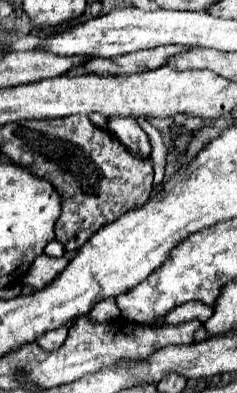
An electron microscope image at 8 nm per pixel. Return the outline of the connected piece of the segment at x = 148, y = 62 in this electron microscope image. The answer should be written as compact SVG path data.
M162 46L162 48L150 48L142 52L130 52L126 56L116 58L90 58L80 66L80 72L92 72L92 74L134 74L134 72L146 72L160 68L168 62L174 54L188 50L184 46Z

